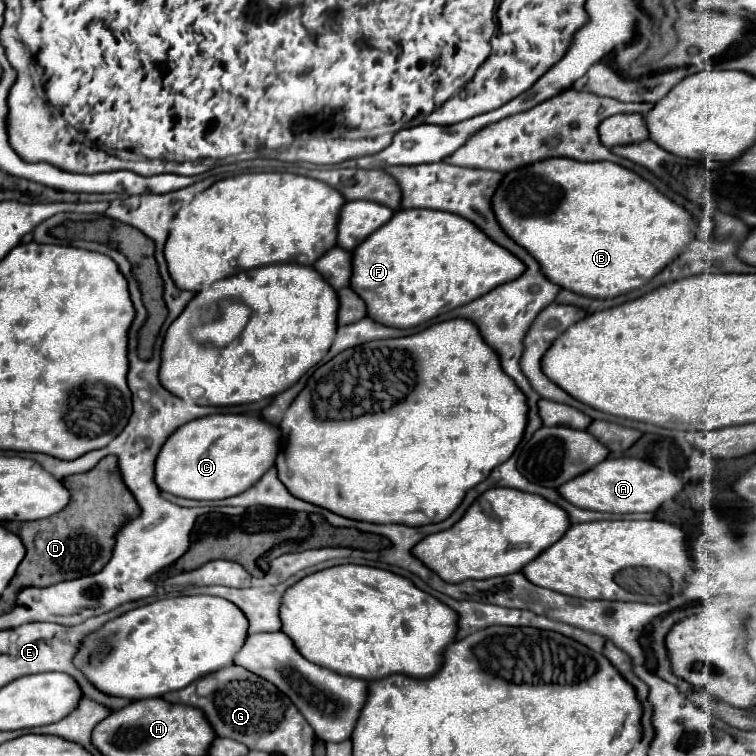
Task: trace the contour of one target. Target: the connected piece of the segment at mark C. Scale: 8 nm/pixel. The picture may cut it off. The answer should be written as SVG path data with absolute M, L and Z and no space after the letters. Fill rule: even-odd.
M210 415L200 417L164 443L156 459L156 483L162 491L186 499L226 499L250 489L276 465L282 445L280 427L254 415Z

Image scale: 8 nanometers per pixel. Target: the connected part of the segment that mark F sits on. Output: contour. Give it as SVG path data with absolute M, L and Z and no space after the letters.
M396 211L394 219L354 249L352 289L368 305L368 317L388 327L412 329L466 305L494 287L518 279L526 265L482 235L474 223L446 211Z

